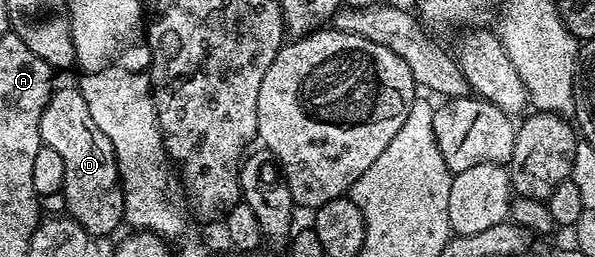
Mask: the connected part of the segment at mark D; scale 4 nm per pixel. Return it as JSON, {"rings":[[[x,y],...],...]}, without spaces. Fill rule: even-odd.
{"rings":[[[76,86],[54,90],[50,95],[43,115],[39,121],[39,133],[44,146],[55,149],[59,157],[63,157],[63,173],[65,185],[63,196],[69,206],[68,214],[94,237],[109,235],[117,226],[122,226],[125,218],[125,194],[121,192],[121,177],[117,174],[117,158],[113,152],[111,141],[103,137],[103,129],[95,125],[91,117],[91,109],[87,109],[87,101],[83,101],[80,90]]]}

